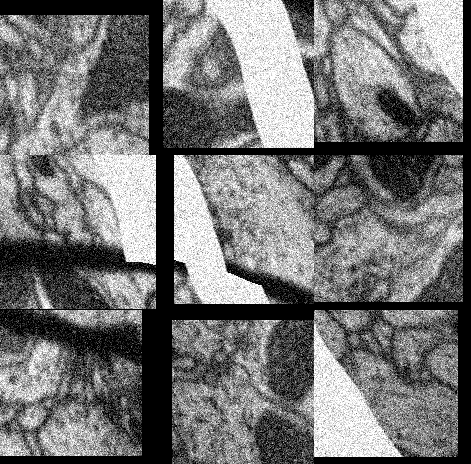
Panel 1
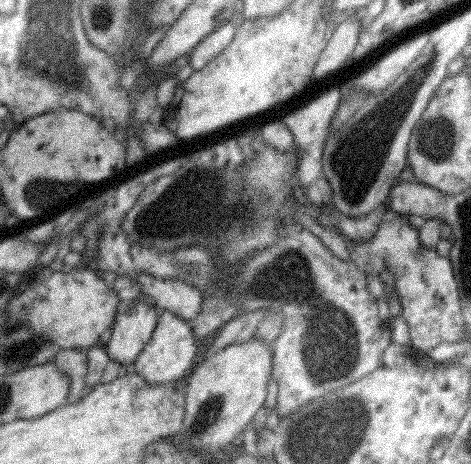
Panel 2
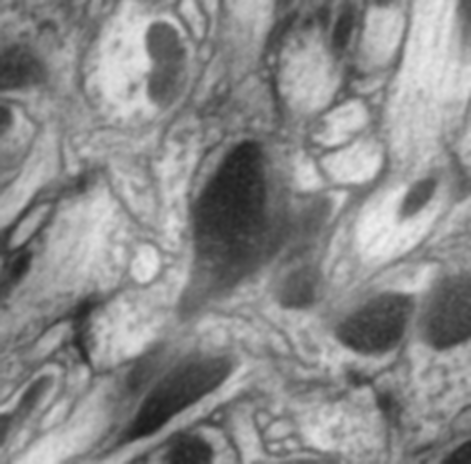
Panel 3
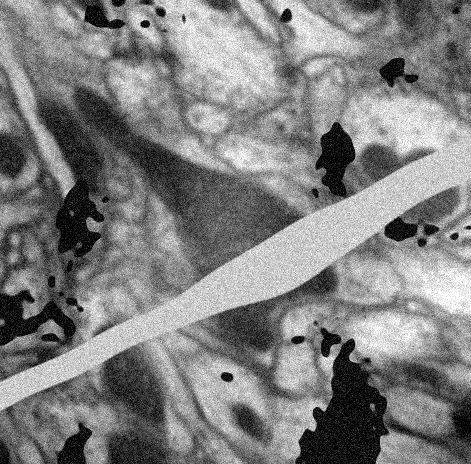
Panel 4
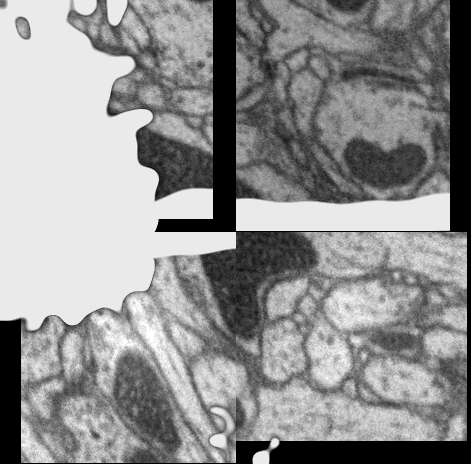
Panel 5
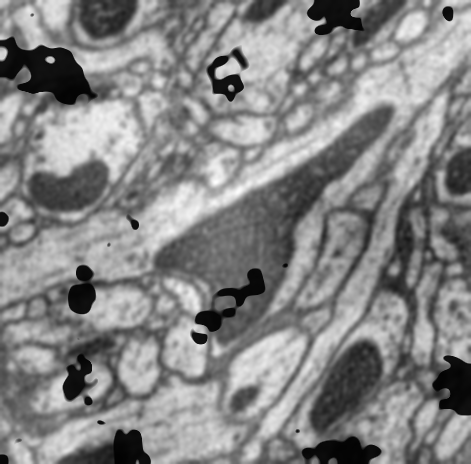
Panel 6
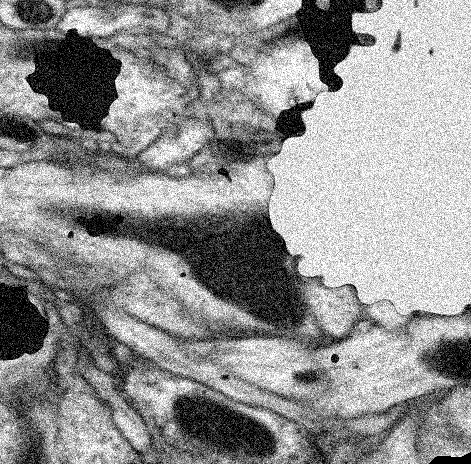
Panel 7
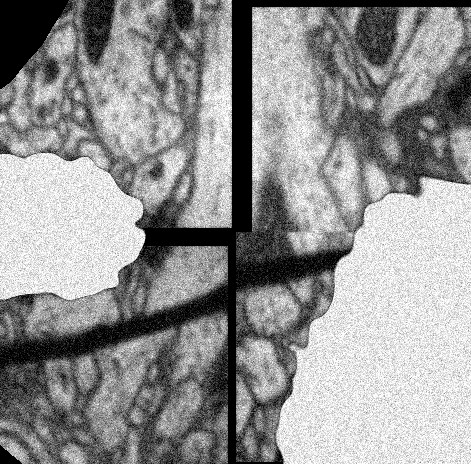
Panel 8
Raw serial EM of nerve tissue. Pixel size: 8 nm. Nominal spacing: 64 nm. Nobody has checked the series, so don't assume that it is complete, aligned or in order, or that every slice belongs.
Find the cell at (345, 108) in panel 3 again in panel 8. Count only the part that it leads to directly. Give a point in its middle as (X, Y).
(259, 363)

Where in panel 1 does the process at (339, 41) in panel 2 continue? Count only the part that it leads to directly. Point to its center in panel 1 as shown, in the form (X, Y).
(103, 214)

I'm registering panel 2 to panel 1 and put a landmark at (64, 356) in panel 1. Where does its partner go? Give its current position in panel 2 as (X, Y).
(92, 234)

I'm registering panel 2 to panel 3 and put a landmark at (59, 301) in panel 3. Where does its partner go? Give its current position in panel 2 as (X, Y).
(294, 71)

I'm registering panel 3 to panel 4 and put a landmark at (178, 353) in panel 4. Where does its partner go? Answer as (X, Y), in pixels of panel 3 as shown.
(349, 285)

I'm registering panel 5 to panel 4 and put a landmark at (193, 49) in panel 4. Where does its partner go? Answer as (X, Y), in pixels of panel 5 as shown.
(177, 43)

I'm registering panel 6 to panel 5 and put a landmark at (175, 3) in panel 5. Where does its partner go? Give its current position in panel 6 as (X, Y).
(271, 26)

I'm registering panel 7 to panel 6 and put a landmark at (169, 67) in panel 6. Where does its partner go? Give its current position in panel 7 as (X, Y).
(205, 57)

